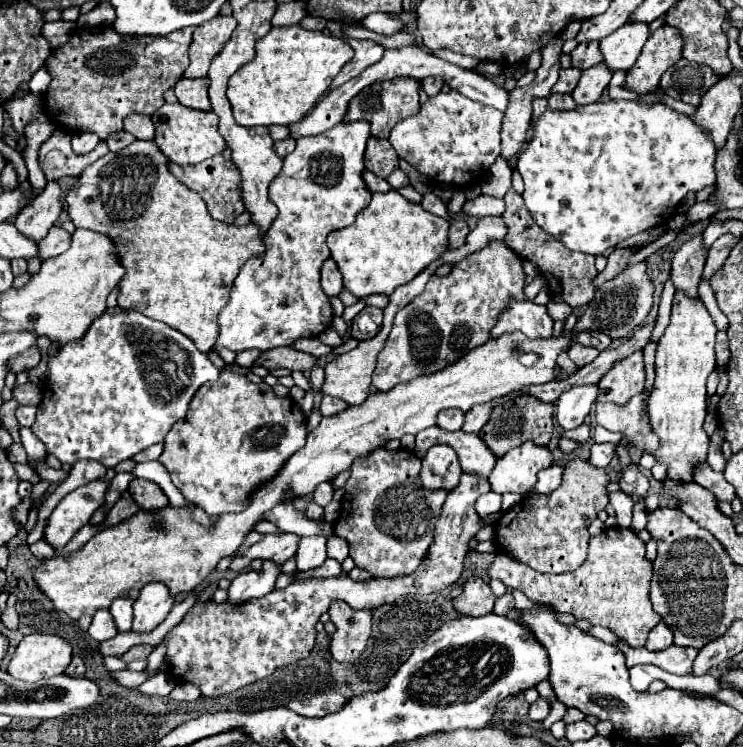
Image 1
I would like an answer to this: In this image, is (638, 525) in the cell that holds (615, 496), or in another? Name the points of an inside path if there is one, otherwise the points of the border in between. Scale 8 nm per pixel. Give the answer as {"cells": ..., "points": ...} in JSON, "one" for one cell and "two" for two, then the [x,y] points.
{"cells":"two","points":[[630,528],[632,522],[632,510],[634,504],[636,503],[636,499]]}

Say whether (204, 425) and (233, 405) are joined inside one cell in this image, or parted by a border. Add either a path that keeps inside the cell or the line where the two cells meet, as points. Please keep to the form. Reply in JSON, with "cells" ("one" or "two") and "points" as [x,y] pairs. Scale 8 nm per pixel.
{"cells":"one","points":[[224,421]]}

